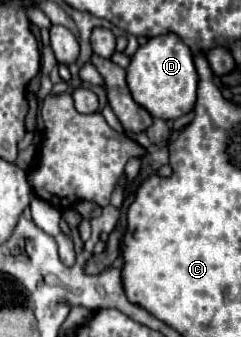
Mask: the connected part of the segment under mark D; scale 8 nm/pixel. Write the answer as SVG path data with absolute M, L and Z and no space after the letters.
M171 33L147 39L147 43L141 45L131 57L127 67L127 85L133 99L157 119L169 121L189 113L195 107L197 93L197 71L189 47Z

